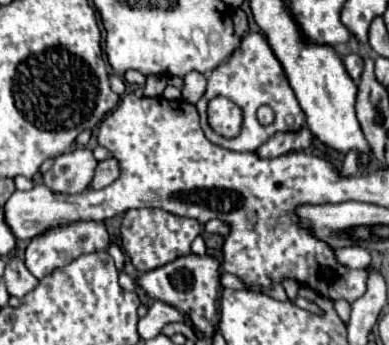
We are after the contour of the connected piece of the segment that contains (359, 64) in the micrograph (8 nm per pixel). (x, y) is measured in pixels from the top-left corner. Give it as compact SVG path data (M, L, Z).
M349 54L349 56L343 58L343 64L345 64L345 70L351 76L351 80L359 82L359 76L361 76L361 70L363 70L363 58L357 56L357 54Z

